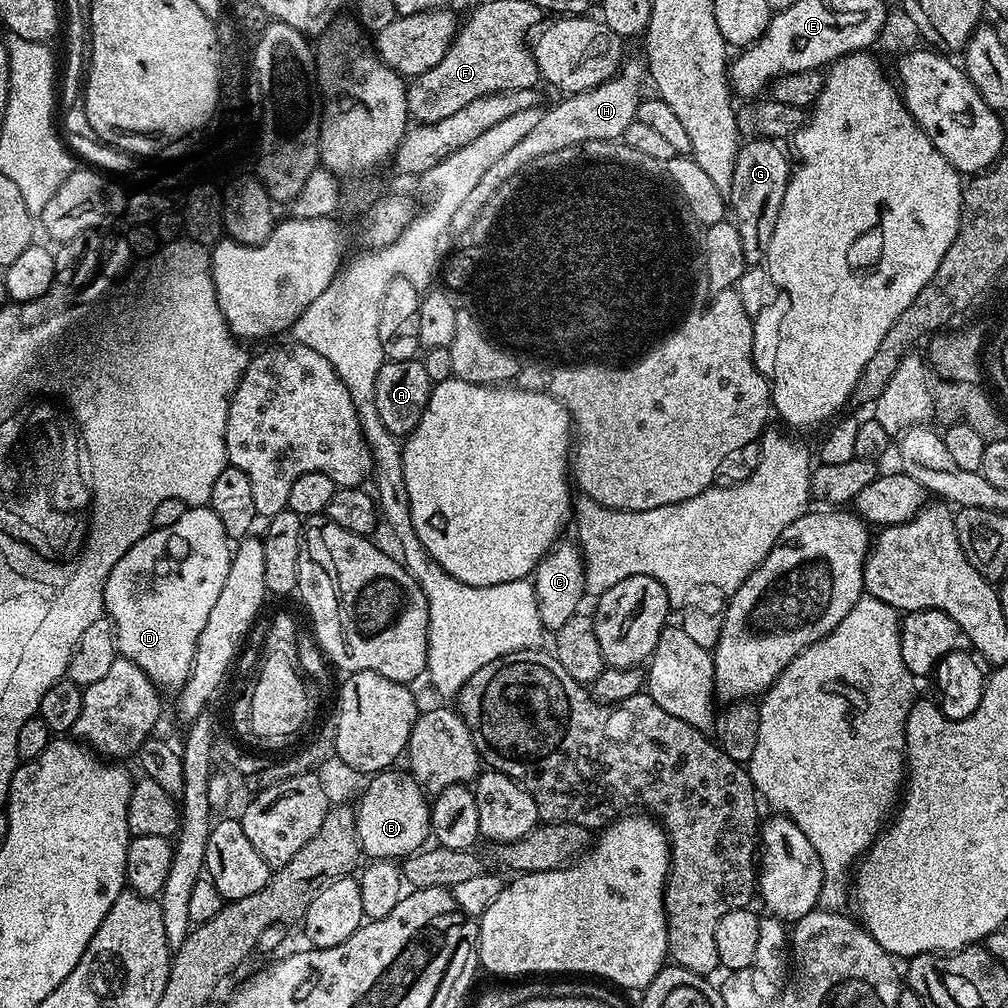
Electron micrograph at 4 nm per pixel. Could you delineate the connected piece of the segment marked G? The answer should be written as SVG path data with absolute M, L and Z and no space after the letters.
M745 139L736 155L732 189L726 193L730 201L730 216L742 238L742 254L746 254L749 266L763 265L767 261L778 210L782 210L782 198L786 198L790 163L780 148L783 147L775 140Z

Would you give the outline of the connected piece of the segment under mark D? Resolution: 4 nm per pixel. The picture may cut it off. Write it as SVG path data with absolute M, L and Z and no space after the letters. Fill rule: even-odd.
M208 506L189 507L182 514L182 518L178 518L178 522L173 522L170 526L152 528L141 540L134 542L134 546L130 546L130 550L126 550L126 554L122 554L122 558L118 558L118 562L114 562L114 570L110 570L104 587L104 610L114 626L116 651L130 662L134 662L134 666L142 669L152 679L152 683L156 685L157 689L173 688L173 690L179 690L187 683L188 676L192 673L192 663L196 657L200 631L206 626L206 618L210 618L210 609L213 608L214 602L218 602L218 594L222 594L222 585L226 583L226 574L230 570L232 553L230 537L224 533L222 522L218 522L218 514L214 514L211 507Z

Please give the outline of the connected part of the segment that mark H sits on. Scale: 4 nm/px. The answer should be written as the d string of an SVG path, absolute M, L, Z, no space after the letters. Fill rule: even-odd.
M625 59L620 66L620 71L606 82L594 86L585 92L574 92L560 98L553 108L544 108L541 111L538 122L525 136L511 148L507 154L502 154L482 174L482 179L478 181L478 186L470 190L470 194L458 206L458 211L454 213L452 228L467 230L476 220L476 215L490 202L490 198L514 174L518 174L530 162L542 158L546 154L554 154L554 150L566 150L566 146L576 147L577 144L595 145L597 142L616 142L621 139L626 130L636 120L636 111L642 99L640 87L646 84L646 64L643 59Z

